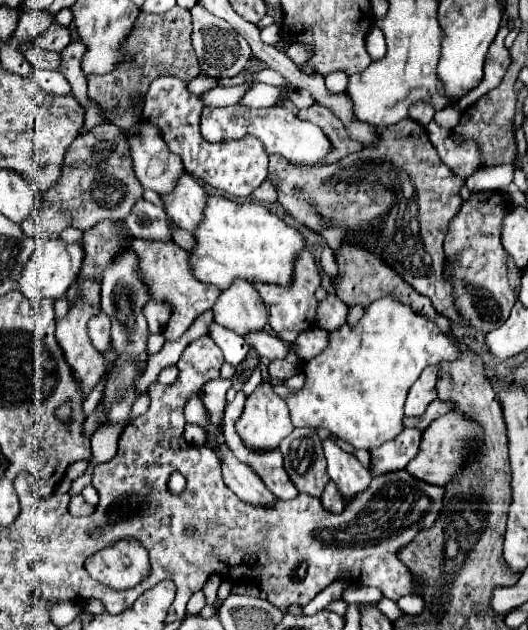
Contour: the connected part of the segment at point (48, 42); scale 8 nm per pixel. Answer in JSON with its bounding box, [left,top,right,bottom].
[36,23,72,51]

